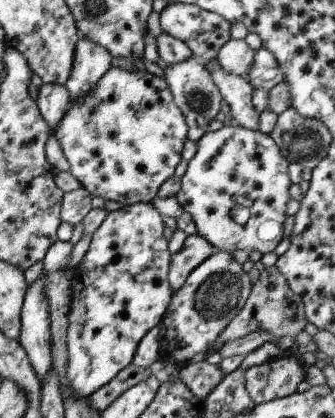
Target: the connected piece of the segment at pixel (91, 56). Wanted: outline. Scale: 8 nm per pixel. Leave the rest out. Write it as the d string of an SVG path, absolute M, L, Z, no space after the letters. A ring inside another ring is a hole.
M85 36L80 37L75 48L71 76L65 82L70 100L79 100L87 96L112 67L111 60L111 54L103 46L91 42Z

